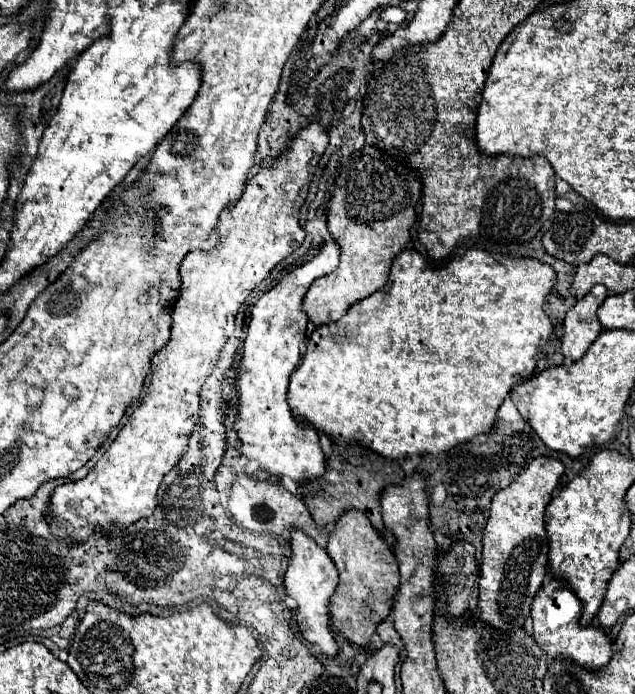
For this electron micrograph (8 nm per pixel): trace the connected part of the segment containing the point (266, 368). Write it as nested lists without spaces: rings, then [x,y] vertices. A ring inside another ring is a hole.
[[[329,241],[305,265],[287,273],[271,291],[267,291],[253,307],[243,357],[233,369],[233,389],[237,395],[235,431],[241,441],[241,455],[257,461],[259,469],[271,477],[291,477],[297,485],[325,475],[325,455],[319,445],[319,435],[311,427],[301,427],[287,405],[287,385],[291,373],[301,361],[301,345],[305,343],[307,315],[301,311],[301,301],[309,285],[337,269],[339,247]]]

